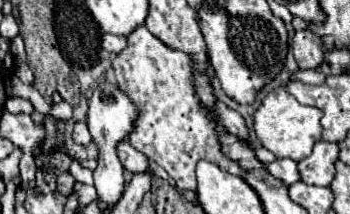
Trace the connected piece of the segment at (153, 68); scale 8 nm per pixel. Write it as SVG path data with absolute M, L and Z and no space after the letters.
M145 25L137 27L127 37L127 49L113 59L117 85L139 107L139 119L135 131L129 135L129 143L145 153L151 161L161 165L169 177L175 179L177 189L195 191L195 165L199 159L217 163L221 169L241 175L241 167L229 161L217 143L215 121L211 121L193 93L191 87L191 61L185 53L165 47L153 37Z

